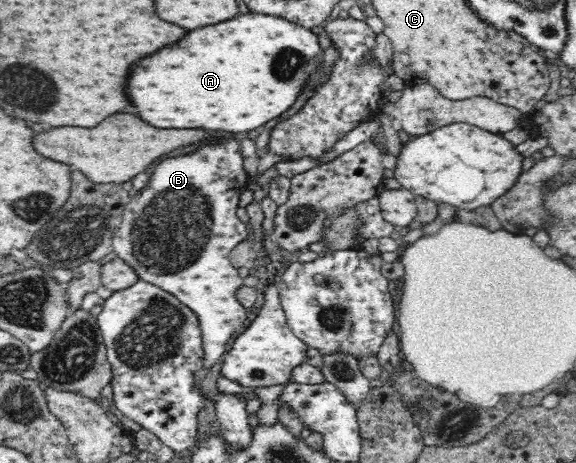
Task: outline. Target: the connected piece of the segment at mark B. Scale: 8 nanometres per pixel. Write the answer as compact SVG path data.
M238 137L237 139L221 139L221 141L215 141L215 143L209 143L209 145L201 145L199 149L195 149L195 151L189 153L189 155L179 155L179 157L171 157L171 159L161 161L161 163L153 169L147 187L135 192L135 197L133 197L131 203L125 207L120 229L114 234L112 245L110 246L115 253L117 253L117 257L125 261L125 263L137 273L137 276L139 276L141 280L172 293L183 305L186 305L191 311L195 312L202 333L205 369L211 369L213 365L217 365L218 359L221 359L223 353L227 351L227 343L229 343L237 333L243 331L243 323L245 323L245 319L247 319L246 308L235 298L237 289L244 285L243 278L239 276L237 269L233 267L228 256L237 244L250 239L248 225L245 225L237 218L237 208L239 207L241 194L248 189L248 173L244 169L242 149L239 143Z

